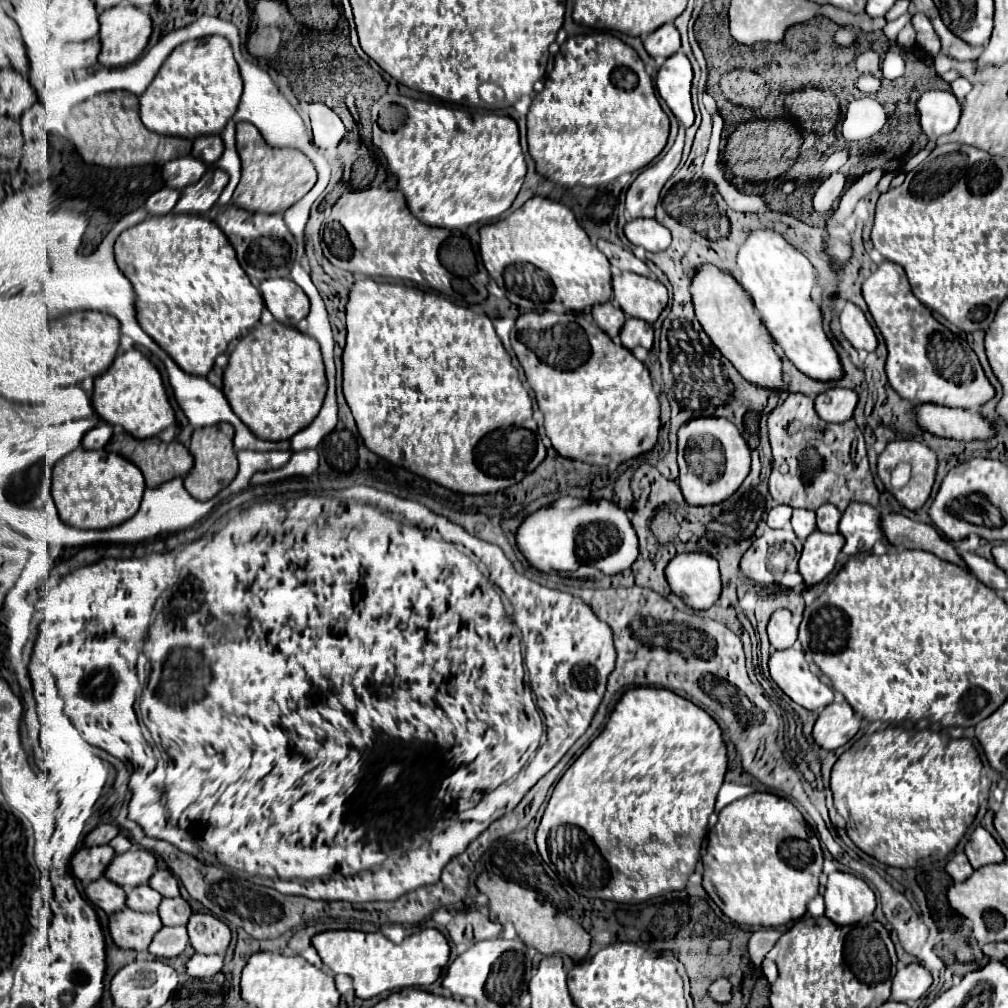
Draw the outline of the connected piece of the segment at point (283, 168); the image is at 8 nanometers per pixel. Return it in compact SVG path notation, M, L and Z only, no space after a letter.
M252 123L236 125L236 147L242 159L242 179L232 195L232 203L240 209L250 213L284 213L316 183L316 169L302 151L270 147Z

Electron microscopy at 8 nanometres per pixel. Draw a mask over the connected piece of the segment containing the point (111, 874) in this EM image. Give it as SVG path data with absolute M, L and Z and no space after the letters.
M146 849L126 851L112 859L104 877L118 883L120 887L136 887L140 883L148 883L150 875L154 873L156 857Z

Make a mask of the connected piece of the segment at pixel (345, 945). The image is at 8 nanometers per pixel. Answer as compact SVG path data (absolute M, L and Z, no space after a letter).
M424 929L414 933L400 945L392 943L382 933L324 931L312 937L312 945L332 973L346 973L354 979L354 991L360 999L372 999L384 991L404 987L428 987L440 977L450 959L448 939L438 929Z

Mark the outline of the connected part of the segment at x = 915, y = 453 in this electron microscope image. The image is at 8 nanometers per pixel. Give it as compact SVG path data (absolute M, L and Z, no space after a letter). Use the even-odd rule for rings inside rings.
M888 443L886 449L878 455L878 477L880 481L884 483L886 491L890 491L896 501L900 505L904 505L906 509L920 509L926 499L930 497L930 491L932 491L932 485L934 485L934 473L936 473L936 453L924 445L924 443ZM898 463L906 463L910 467L910 471L906 473L904 479L894 479L892 477L892 469L898 465Z

